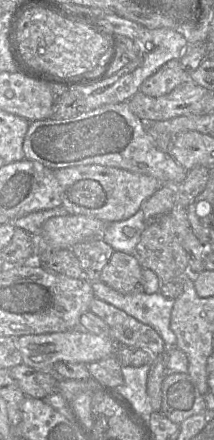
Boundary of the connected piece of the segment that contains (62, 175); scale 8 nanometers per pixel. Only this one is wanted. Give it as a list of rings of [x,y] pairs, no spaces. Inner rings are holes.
[[[98,164],[53,170],[60,186],[62,206],[68,215],[87,215],[107,223],[123,221],[137,213],[142,204],[164,183],[125,169]]]

